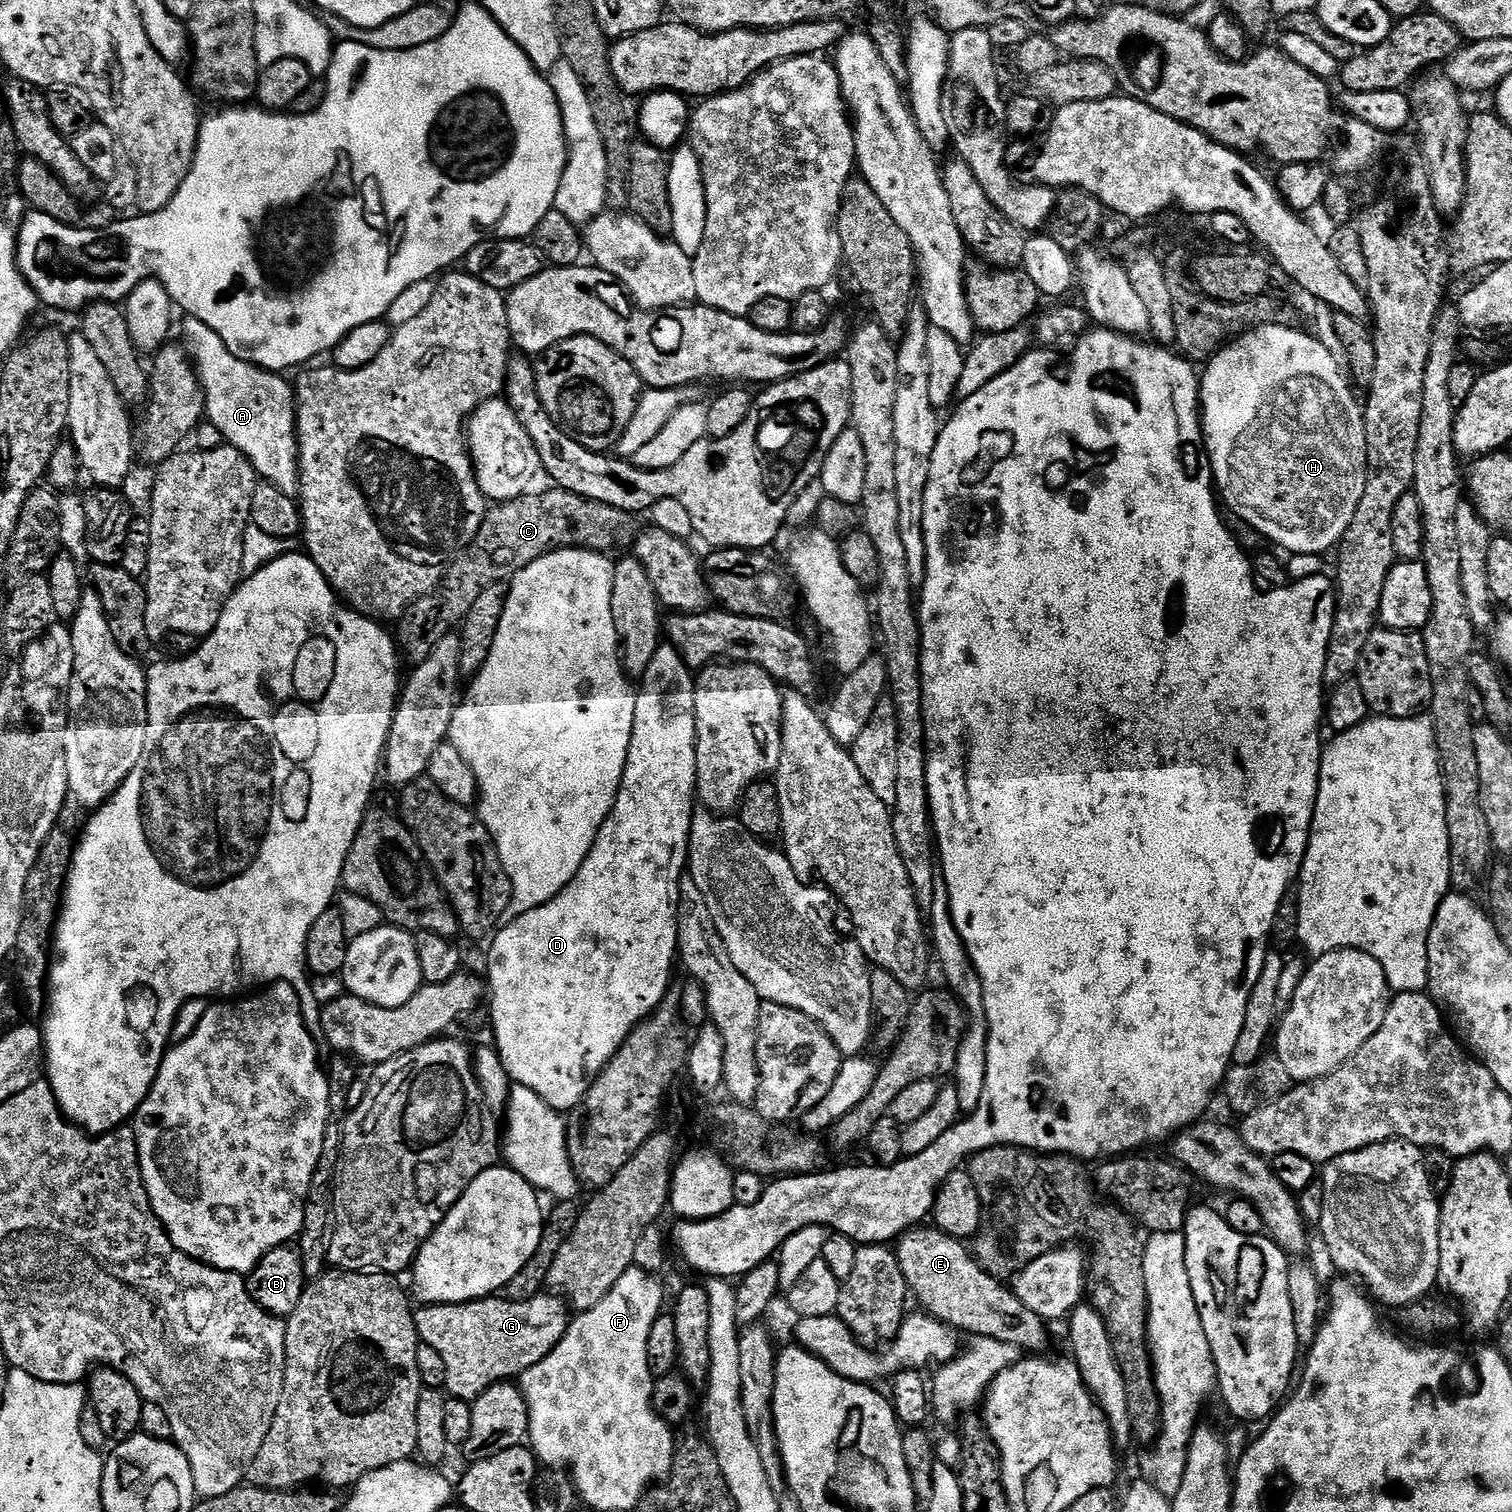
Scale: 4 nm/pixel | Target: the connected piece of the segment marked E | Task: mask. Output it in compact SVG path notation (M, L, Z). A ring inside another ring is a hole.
M917 1226L899 1237L894 1251L902 1274L906 1278L911 1295L919 1306L929 1316L941 1323L947 1324L957 1333L969 1332L970 1337L986 1337L1001 1340L1004 1343L1013 1343L1025 1354L1044 1354L1048 1348L1049 1325L1030 1306L1026 1306L1015 1294L1011 1287L1008 1288L997 1277L984 1271L979 1261L971 1251L968 1252L961 1241L948 1236L935 1226Z

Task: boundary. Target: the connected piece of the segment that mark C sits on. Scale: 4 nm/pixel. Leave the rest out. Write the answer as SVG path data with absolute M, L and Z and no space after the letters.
M555 486L549 487L549 489L549 492L533 491L516 500L497 503L495 506L489 507L488 514L485 516L471 548L463 558L457 560L449 568L443 585L429 596L425 596L421 603L415 605L408 615L395 625L394 639L403 659L407 663L409 660L409 665L415 666L426 662L426 658L430 658L434 646L438 646L438 642L442 642L442 638L449 636L453 629L464 623L470 608L478 599L478 594L487 587L511 581L512 577L518 575L523 568L530 566L530 562L542 558L547 552L557 548L582 548L590 552L608 554L611 553L610 550L615 544L622 543L624 539L629 535L630 538L637 531L636 524L632 521L635 520L633 513L623 512L614 506L606 506L602 502L587 500L578 494L570 494Z

